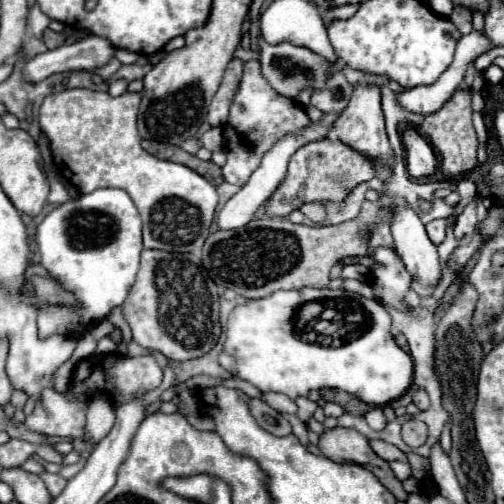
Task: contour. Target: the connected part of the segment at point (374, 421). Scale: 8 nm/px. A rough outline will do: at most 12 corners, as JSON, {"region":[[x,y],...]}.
{"region":[[379,406],[365,414],[373,430],[383,430],[387,420]]}

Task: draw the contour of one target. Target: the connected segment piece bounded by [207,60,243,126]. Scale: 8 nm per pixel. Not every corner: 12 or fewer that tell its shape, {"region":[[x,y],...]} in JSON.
{"region":[[231,60],[209,106],[207,122],[223,126],[237,92],[243,62]]}

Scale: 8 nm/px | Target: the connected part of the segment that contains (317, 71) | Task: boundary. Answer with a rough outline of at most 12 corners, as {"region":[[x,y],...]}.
{"region":[[291,42],[267,44],[259,64],[271,88],[295,100],[321,92],[333,64]]}

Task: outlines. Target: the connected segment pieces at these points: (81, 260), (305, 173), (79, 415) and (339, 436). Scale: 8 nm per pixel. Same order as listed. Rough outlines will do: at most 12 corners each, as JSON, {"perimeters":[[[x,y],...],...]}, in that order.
{"perimeters":[[[125,190],[73,198],[37,226],[41,266],[81,300],[39,334],[81,336],[127,298],[141,218]],[[335,136],[291,156],[265,216],[343,202],[373,166]],[[45,390],[31,432],[81,438],[85,402]],[[331,428],[319,450],[333,462],[361,464],[397,498],[403,484],[365,436],[353,428]]]}

